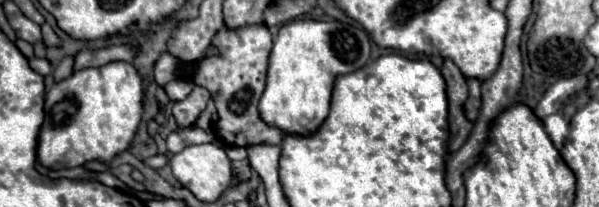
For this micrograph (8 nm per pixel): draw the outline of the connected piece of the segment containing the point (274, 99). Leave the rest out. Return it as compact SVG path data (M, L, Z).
M292 20L284 22L274 38L268 60L266 90L260 98L260 116L284 134L310 134L328 116L334 78L362 68L370 58L368 34L350 22Z

